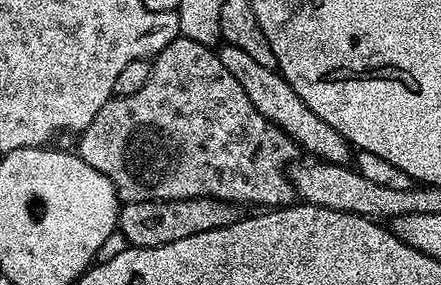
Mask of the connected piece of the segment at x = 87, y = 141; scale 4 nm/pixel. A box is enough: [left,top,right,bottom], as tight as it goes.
[78,37,298,209]

